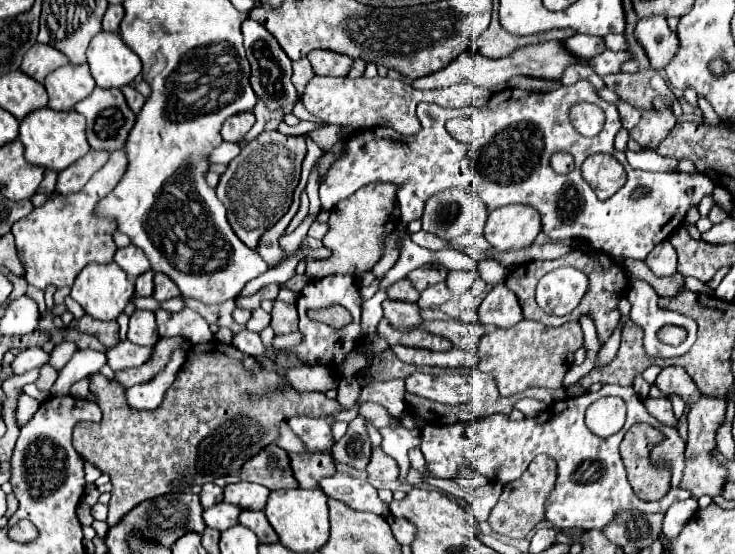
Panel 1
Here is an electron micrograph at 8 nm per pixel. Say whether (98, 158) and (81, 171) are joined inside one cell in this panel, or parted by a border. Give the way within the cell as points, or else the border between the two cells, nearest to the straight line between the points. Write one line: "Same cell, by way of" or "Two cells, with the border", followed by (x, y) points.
Same cell, by way of (87, 169)

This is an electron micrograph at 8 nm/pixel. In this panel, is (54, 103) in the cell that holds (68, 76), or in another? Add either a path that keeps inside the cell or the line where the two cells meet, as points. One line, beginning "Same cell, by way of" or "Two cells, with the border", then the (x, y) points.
Same cell, by way of (58, 88)

